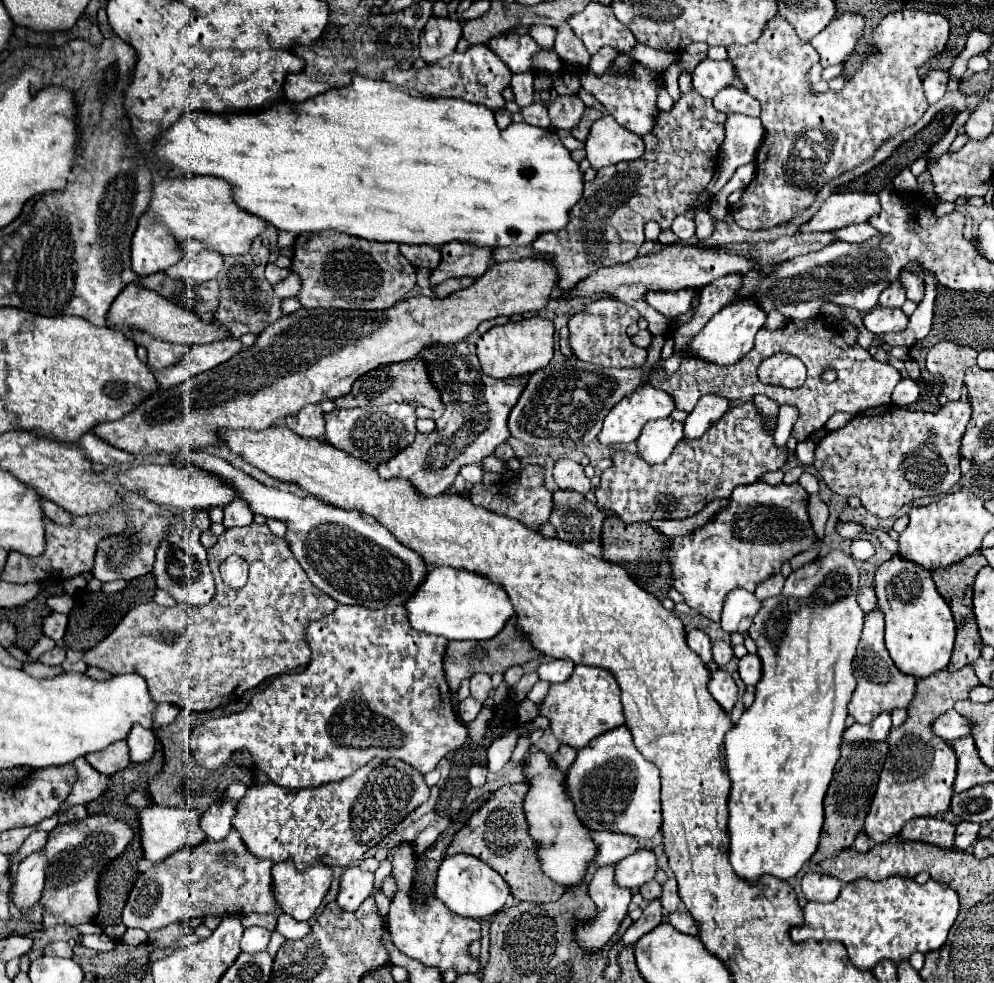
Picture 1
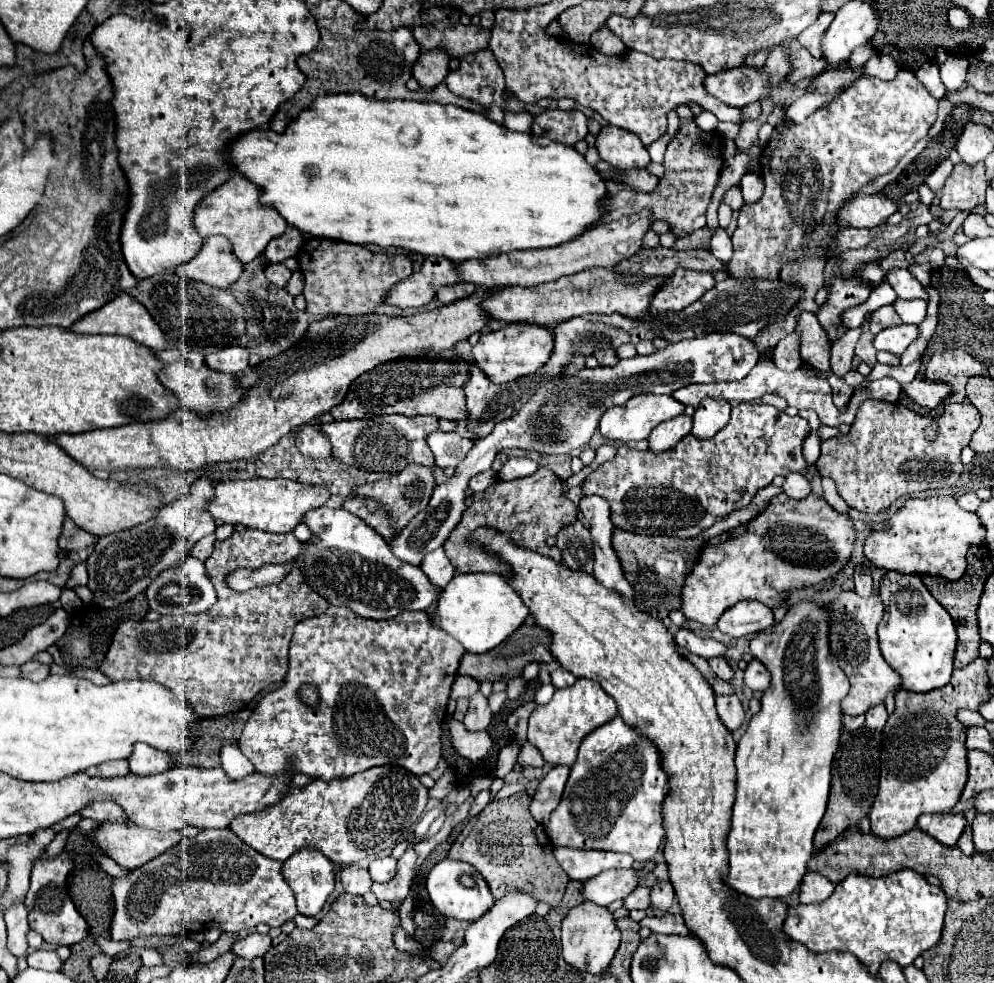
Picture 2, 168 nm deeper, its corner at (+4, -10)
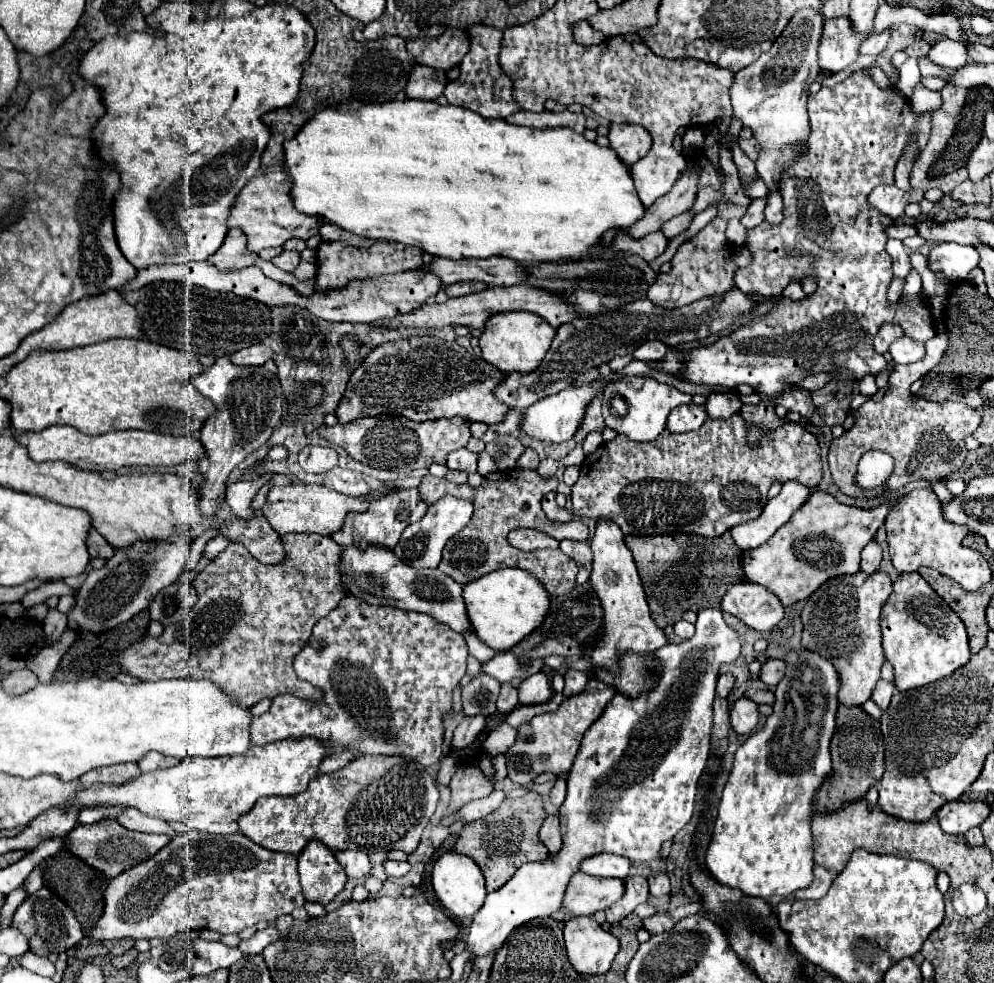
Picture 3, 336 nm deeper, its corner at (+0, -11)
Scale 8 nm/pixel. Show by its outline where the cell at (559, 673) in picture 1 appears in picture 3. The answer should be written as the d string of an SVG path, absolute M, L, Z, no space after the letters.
M569 669L569 671L565 673L565 689L563 689L563 695L569 697L569 695L573 695L573 693L575 693L575 695L581 693L581 691L585 689L587 681L589 681L589 677L587 677L583 671Z

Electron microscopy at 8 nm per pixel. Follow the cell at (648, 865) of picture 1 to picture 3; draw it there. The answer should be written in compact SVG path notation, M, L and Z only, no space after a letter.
M581 871L571 877L567 885L567 893L563 899L561 911L553 913L557 921L565 921L567 915L593 915L597 911L605 911L609 905L617 903L625 895L623 879L603 879L591 877Z

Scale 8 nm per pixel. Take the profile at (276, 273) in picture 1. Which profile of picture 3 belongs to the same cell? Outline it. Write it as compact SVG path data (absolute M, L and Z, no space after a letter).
M283 251L281 255L273 257L273 263L283 271L293 273L297 269L297 265L299 265L299 253L297 251Z

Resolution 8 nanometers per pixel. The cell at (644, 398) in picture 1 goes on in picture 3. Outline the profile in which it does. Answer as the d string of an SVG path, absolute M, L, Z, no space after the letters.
M623 377L621 383L607 387L603 393L603 419L607 427L621 435L627 435L633 441L651 441L665 431L669 413L685 403L691 403L691 395L677 391L671 385L645 377Z

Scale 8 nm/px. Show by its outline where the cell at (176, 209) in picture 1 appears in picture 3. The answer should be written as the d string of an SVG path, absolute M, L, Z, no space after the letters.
M270 165L263 171L257 171L257 175L253 175L253 179L249 179L247 185L239 191L229 211L227 227L229 229L239 227L245 233L247 249L251 253L259 253L261 249L269 249L269 247L281 247L291 237L299 237L307 241L311 235L319 233L319 227L323 221L295 211L289 199L289 187L291 187L289 175L283 173L282 166Z

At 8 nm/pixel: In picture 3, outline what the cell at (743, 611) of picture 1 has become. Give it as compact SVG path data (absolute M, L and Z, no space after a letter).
M745 581L727 589L721 599L721 611L737 617L755 631L769 631L783 619L783 605L779 599L773 593Z

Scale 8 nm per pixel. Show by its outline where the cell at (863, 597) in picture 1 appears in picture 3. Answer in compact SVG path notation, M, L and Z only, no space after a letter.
M871 541L861 553L861 571L873 575L879 571L879 563L881 563L881 547L875 541Z

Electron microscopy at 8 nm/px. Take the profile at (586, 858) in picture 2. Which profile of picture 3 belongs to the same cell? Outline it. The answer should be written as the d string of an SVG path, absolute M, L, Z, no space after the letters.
M601 853L601 855L593 855L589 859L583 859L579 865L579 871L587 873L587 875L595 875L595 877L621 877L621 879L625 879L629 875L629 869L631 869L629 859L609 855L609 853Z

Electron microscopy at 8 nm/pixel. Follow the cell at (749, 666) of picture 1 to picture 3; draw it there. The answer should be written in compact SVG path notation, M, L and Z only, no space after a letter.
M767 659L763 665L761 665L761 673L759 673L759 679L769 685L769 687L775 687L785 675L785 663L781 659Z

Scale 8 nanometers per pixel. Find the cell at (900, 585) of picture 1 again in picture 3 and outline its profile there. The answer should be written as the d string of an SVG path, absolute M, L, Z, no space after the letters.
M899 573L893 583L893 593L883 607L881 631L883 651L887 661L893 665L899 691L919 689L937 679L949 677L971 657L963 621L941 597L937 597L919 573Z

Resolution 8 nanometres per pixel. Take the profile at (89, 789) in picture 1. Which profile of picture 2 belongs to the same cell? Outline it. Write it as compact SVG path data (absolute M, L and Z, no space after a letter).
M93 802L81 810L81 816L97 822L129 822L123 808L115 802Z

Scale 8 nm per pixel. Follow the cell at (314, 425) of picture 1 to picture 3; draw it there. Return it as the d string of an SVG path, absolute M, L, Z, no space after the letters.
M307 445L299 453L299 465L309 473L323 473L337 465L337 451L333 447Z

